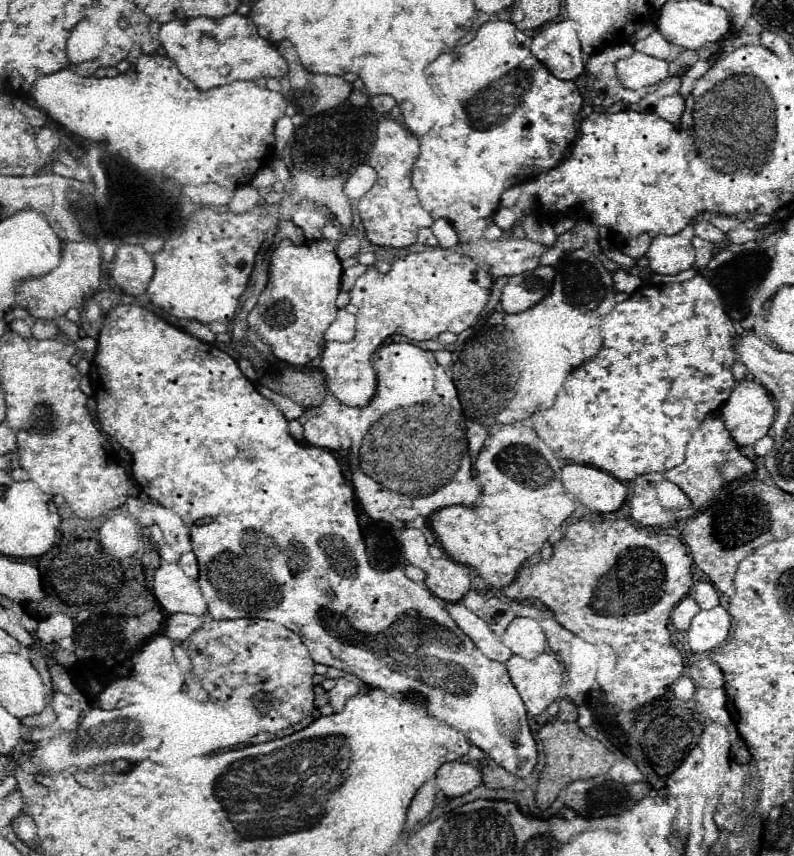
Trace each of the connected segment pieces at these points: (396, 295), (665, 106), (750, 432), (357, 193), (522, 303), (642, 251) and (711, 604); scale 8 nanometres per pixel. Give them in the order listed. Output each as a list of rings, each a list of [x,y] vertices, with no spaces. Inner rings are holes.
[[[428,247],[424,251],[398,257],[394,259],[386,275],[378,273],[376,267],[368,267],[366,273],[358,277],[354,289],[350,291],[350,301],[352,305],[358,307],[356,337],[348,342],[327,342],[321,355],[321,369],[326,374],[326,385],[330,393],[346,405],[368,403],[376,389],[376,371],[374,371],[372,359],[374,359],[376,349],[380,349],[380,345],[384,345],[392,335],[402,335],[402,337],[408,337],[410,341],[436,341],[438,335],[444,331],[458,335],[464,329],[474,327],[488,303],[492,283],[494,283],[494,277],[486,269],[476,265],[472,257],[460,255],[454,249],[442,249],[442,247]]]
[[[678,95],[666,97],[656,105],[656,115],[660,115],[664,121],[672,123],[676,129],[680,129],[680,121],[682,121],[682,111],[684,111],[684,99]]]
[[[744,379],[736,383],[722,407],[722,421],[738,447],[754,445],[762,439],[774,419],[774,407],[766,391]]]
[[[360,165],[344,183],[344,195],[348,199],[358,201],[376,181],[376,173],[374,169],[370,169],[368,165]]]
[[[540,265],[534,271],[510,277],[508,283],[504,285],[500,299],[502,309],[506,313],[518,313],[528,309],[550,291],[552,277],[554,277],[554,269],[548,265]]]
[[[640,235],[636,239],[630,239],[624,247],[622,247],[622,253],[628,253],[630,257],[634,259],[642,259],[648,251],[648,245],[650,245],[650,237],[648,235]]]
[[[710,581],[696,583],[692,597],[700,605],[700,609],[714,609],[718,605],[718,591]]]

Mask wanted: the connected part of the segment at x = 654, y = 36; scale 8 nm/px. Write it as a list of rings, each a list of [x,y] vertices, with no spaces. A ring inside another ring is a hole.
[[[658,31],[642,37],[636,41],[634,45],[636,51],[644,53],[644,55],[650,55],[650,57],[656,57],[656,59],[668,59],[670,55],[670,45],[662,39],[662,35]]]

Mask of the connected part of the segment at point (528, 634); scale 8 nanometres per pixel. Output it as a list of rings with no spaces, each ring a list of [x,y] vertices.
[[[516,617],[500,639],[514,655],[520,655],[524,659],[536,659],[540,653],[546,651],[544,633],[534,619]]]

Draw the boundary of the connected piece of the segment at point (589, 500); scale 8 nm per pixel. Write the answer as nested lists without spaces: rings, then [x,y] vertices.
[[[590,465],[562,467],[560,481],[572,497],[598,513],[614,513],[628,499],[628,487],[622,481]]]

